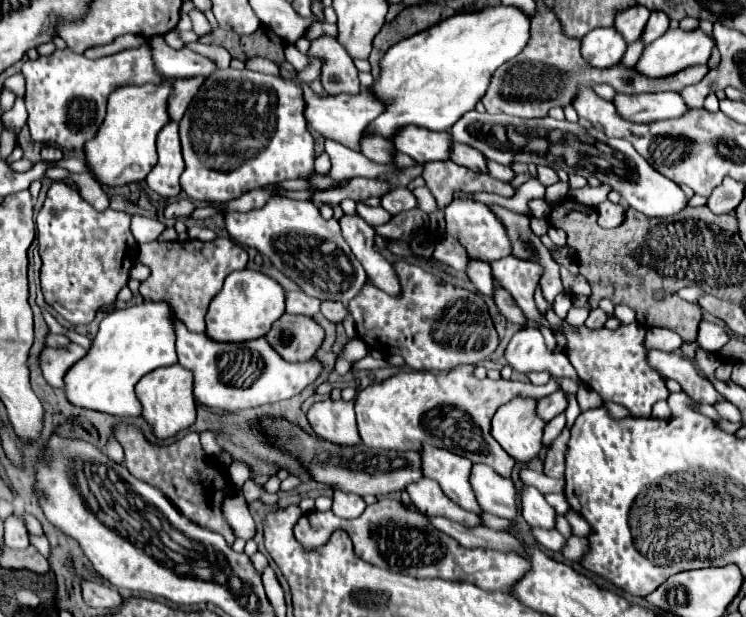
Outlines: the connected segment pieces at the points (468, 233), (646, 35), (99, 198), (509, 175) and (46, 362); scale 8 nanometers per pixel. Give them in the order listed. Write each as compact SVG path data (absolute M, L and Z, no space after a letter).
M453 200L445 210L445 222L447 222L447 234L457 238L471 258L481 258L485 262L493 262L497 258L503 258L509 254L509 238L505 234L503 224L497 220L497 216L483 204L475 200Z
M651 12L651 16L645 24L645 30L637 42L645 42L645 46L647 46L653 40L657 40L659 36L663 36L667 32L667 28L669 28L669 18L663 12Z
M91 172L71 174L71 178L77 184L81 198L85 198L91 206L95 206L95 210L107 210L109 208L109 198Z
M489 160L489 174L491 174L493 178L497 178L497 180L507 182L507 184L515 178L515 172L513 172L511 166L501 166L501 164L493 162L493 160Z
M67 344L65 348L43 348L39 354L39 366L43 372L45 382L49 382L49 386L53 388L61 388L63 386L63 376L65 372L79 360L85 356L85 348L81 348L79 344Z

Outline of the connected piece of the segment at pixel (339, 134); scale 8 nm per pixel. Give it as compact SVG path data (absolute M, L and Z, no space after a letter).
M303 84L303 94L305 94L305 120L307 124L319 132L323 138L331 138L335 142L347 144L349 148L353 148L355 152L360 153L359 139L361 138L361 126L365 128L377 114L383 112L383 104L377 102L375 96L371 96L369 92L359 92L357 96L349 96L349 94L335 94L335 96L319 96L315 94L309 85Z

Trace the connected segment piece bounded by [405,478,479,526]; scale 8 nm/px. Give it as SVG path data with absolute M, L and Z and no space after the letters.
M421 478L421 482L409 484L405 490L411 496L413 506L417 506L417 510L425 512L427 516L443 516L443 518L449 518L449 520L459 522L463 526L477 526L479 524L479 516L469 510L463 510L461 506L451 502L443 494L441 486L437 486L435 480Z

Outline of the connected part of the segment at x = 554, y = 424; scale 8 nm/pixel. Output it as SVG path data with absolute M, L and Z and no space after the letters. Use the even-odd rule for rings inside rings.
M561 414L561 416L557 416L557 418L553 418L547 426L545 426L545 434L543 434L543 446L545 448L549 448L551 446L551 442L561 434L561 430L565 428L565 414Z

